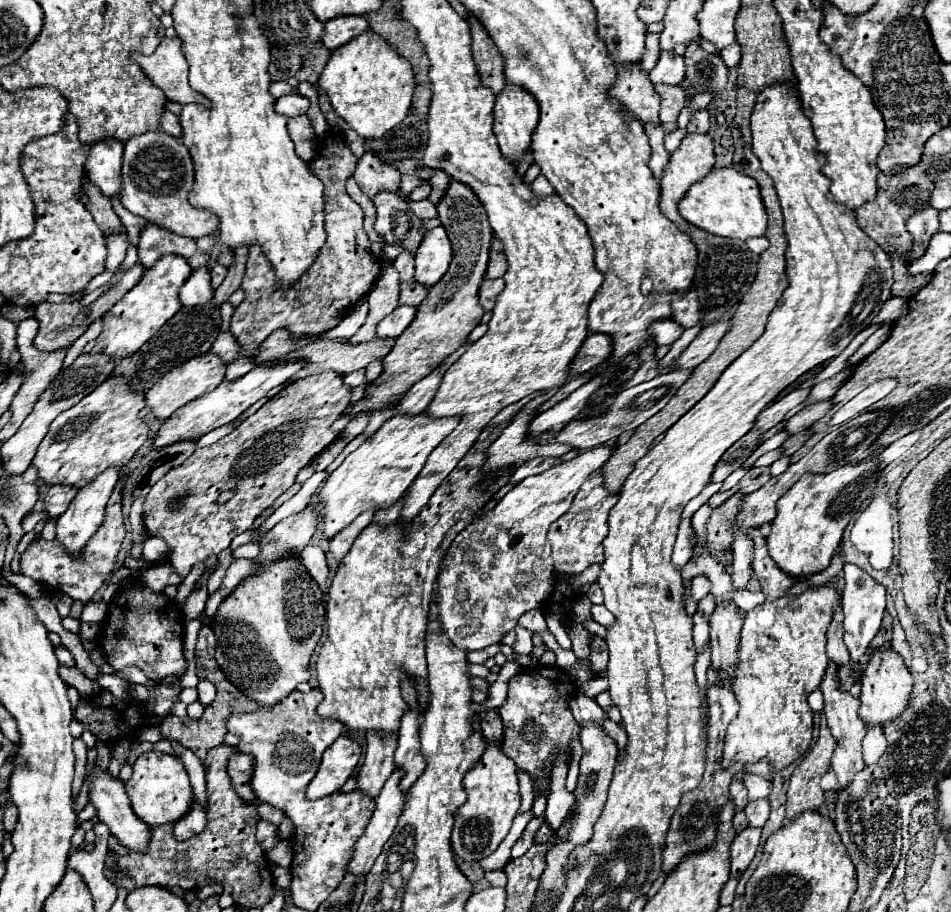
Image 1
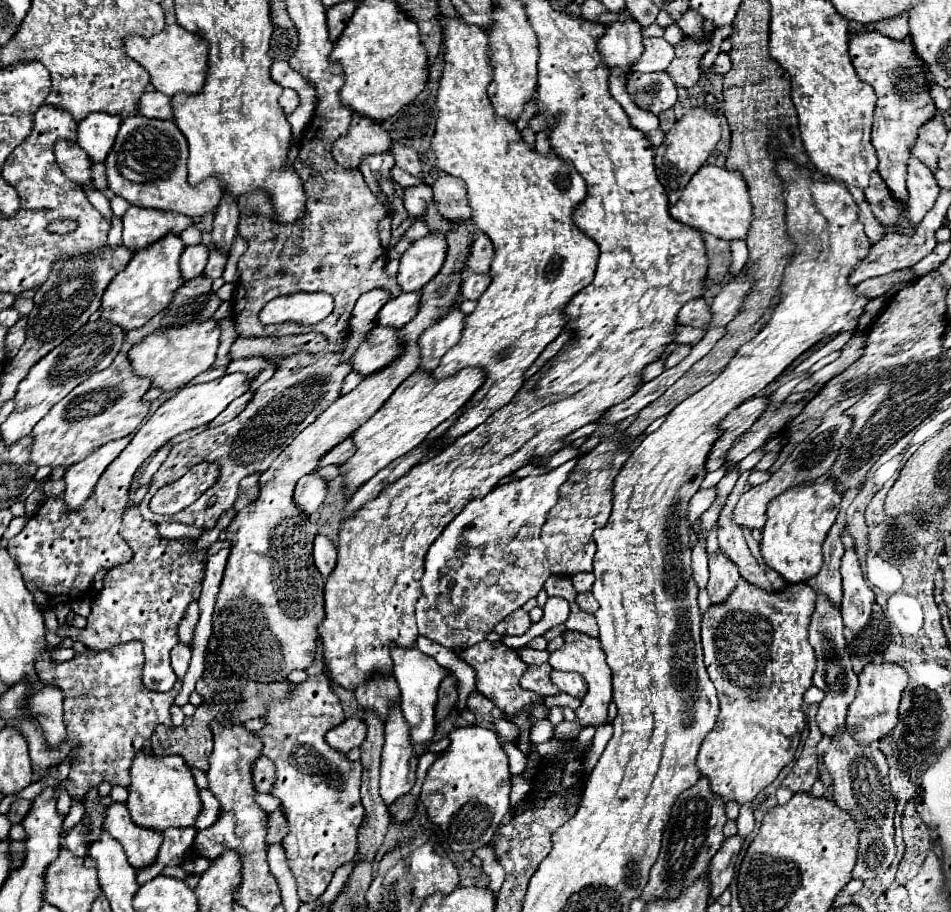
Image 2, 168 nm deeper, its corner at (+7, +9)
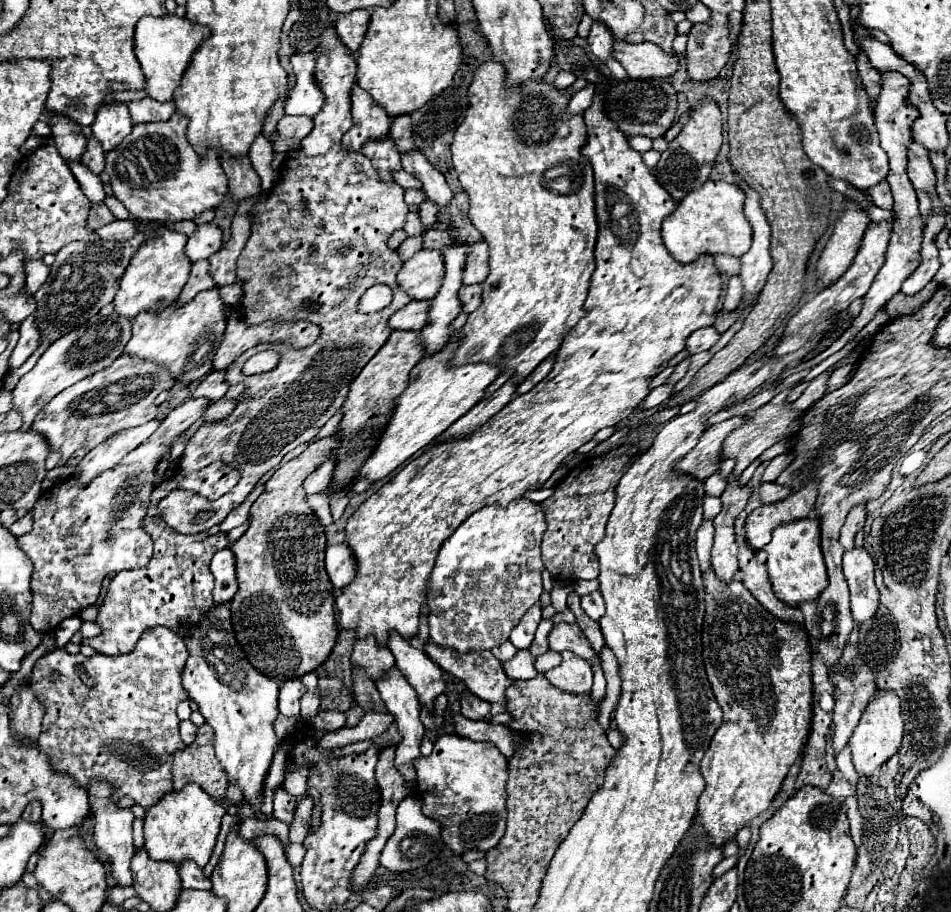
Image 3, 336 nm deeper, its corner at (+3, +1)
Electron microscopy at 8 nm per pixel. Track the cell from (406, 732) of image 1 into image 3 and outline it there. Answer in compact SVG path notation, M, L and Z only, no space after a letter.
M391 633L387 647L395 655L395 663L401 669L407 683L415 689L417 699L423 707L433 711L433 701L445 691L443 669L433 665L433 661L415 645L401 639L399 633Z

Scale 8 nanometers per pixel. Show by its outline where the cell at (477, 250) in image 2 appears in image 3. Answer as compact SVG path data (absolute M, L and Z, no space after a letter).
M477 241L471 245L471 253L467 257L467 265L465 265L465 275L463 275L463 283L471 285L471 283L483 283L487 279L489 273L489 245L485 241Z

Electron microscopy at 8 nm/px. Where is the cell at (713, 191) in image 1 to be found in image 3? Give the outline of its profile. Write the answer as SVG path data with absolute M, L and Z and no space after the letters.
M707 181L695 193L689 193L677 209L663 221L663 241L669 253L681 261L695 261L703 253L727 253L741 257L751 247L751 223L743 213L745 193L739 185L731 185L725 181Z

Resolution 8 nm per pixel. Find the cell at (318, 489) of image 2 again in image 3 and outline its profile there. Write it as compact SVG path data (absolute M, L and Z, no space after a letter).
M335 457L327 459L317 471L313 471L313 473L305 479L305 483L303 483L305 493L307 493L307 495L323 493L323 491L331 485L331 473L333 473L333 471L335 471Z

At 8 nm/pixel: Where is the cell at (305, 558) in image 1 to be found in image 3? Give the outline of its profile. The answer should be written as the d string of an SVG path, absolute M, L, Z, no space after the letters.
M345 543L329 545L325 553L325 569L337 589L345 587L355 577L355 557L351 557L351 549Z

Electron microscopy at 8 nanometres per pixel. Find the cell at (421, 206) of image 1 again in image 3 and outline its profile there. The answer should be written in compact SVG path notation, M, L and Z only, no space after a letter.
M417 189L405 191L405 203L409 205L409 211L413 211L413 213L419 211L419 205L421 205L423 199L425 199L425 193L423 191L417 191Z

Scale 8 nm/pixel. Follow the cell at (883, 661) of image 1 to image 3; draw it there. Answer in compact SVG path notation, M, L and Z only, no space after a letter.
M877 691L875 697L871 699L871 705L867 705L867 709L863 711L861 721L849 739L853 765L857 773L871 777L873 771L901 747L901 739L903 739L903 719L899 697L895 691Z

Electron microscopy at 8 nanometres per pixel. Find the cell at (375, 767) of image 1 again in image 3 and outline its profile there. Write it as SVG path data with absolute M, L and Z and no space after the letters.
M373 637L355 641L351 661L353 661L353 665L359 665L359 669L363 669L365 675L369 679L373 679L375 683L383 677L383 673L387 673L395 667L393 653L387 647L379 647Z

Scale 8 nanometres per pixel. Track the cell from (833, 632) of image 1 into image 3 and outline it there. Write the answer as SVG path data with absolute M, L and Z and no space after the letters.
M857 505L855 509L849 511L847 521L845 521L843 529L841 529L841 537L839 539L841 539L841 545L843 545L845 551L853 547L853 537L855 537L857 531L863 529L863 523L865 523L865 505Z

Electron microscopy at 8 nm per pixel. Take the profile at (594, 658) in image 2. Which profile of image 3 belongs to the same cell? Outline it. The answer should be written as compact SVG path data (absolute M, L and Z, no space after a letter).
M559 623L549 633L549 649L553 651L573 651L577 657L583 657L587 663L601 663L601 657L597 651L593 651L589 639L579 629L579 625L567 625Z

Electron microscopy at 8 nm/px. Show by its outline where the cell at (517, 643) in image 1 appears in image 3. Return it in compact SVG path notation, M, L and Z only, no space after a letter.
M537 603L537 605L533 605L533 607L523 615L523 619L519 621L519 625L511 631L509 641L511 641L517 649L527 649L527 647L531 645L531 641L533 641L533 635L535 635L535 629L537 629L539 621L541 621L541 607L539 607L539 603Z

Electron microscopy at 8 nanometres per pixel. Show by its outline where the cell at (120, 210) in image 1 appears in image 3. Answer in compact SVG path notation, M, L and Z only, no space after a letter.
M89 139L87 149L85 149L83 157L81 157L81 163L87 165L91 169L91 173L95 173L95 175L103 173L103 169L105 169L105 153L103 153L101 145L95 143L95 139Z

